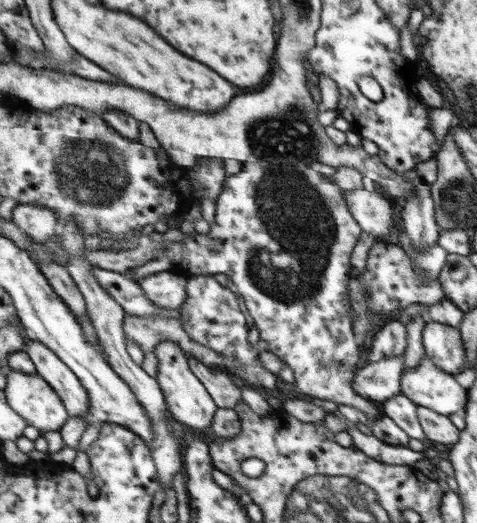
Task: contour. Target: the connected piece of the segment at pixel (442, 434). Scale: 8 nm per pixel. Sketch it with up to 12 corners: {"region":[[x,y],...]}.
{"region":[[424,406],[416,414],[427,443],[452,445],[461,430]]}

